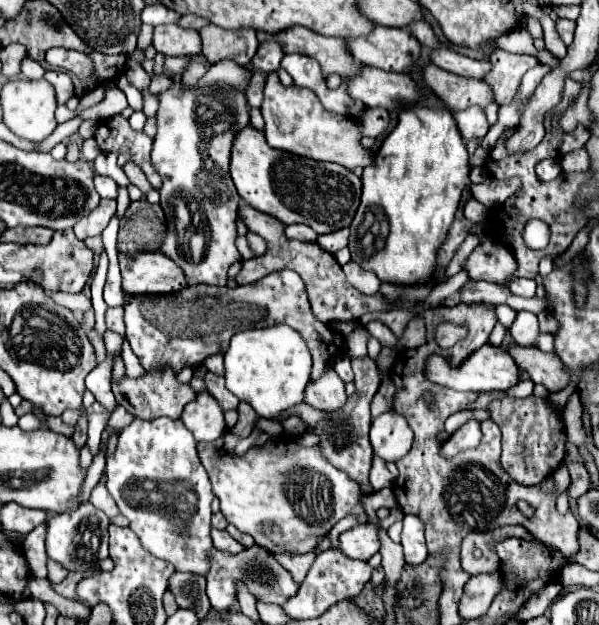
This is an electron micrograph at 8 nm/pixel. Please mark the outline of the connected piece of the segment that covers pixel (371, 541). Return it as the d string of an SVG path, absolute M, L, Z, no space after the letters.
M372 522L354 526L340 534L340 550L358 560L370 560L380 550L380 538L378 538L378 526Z

